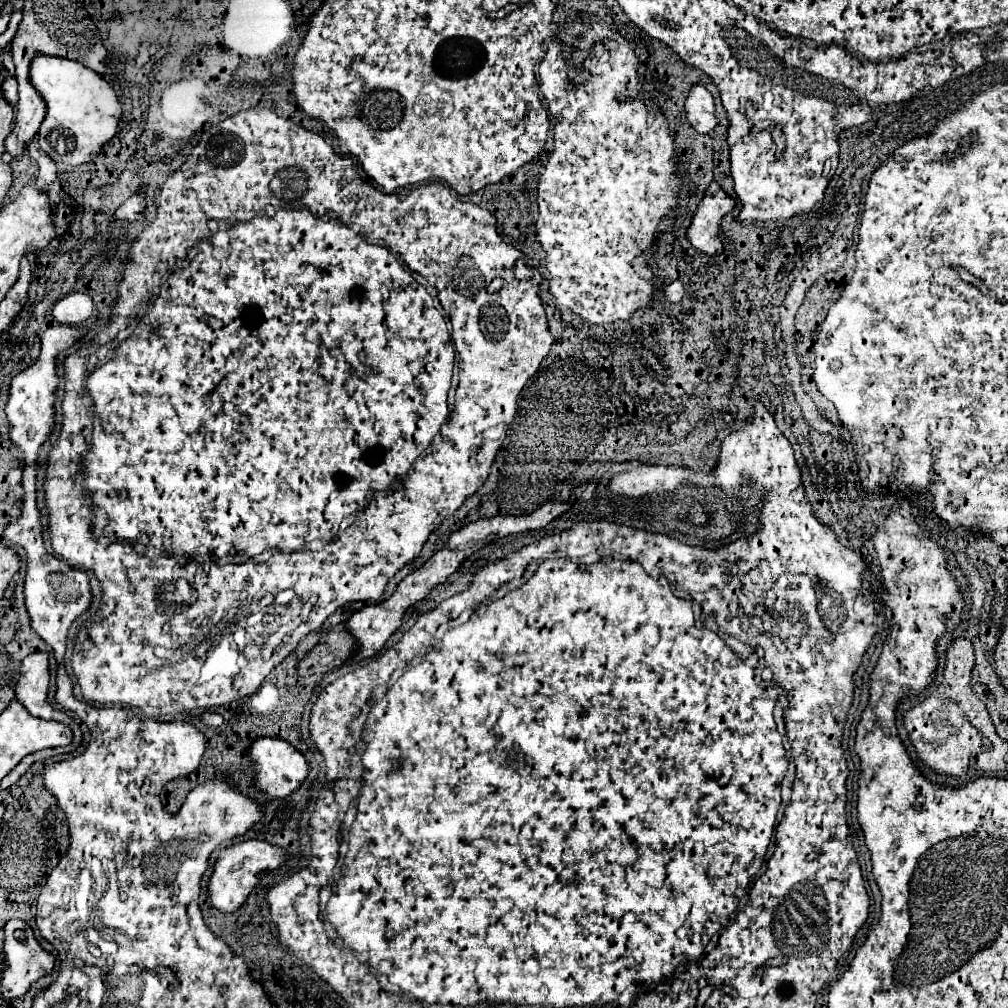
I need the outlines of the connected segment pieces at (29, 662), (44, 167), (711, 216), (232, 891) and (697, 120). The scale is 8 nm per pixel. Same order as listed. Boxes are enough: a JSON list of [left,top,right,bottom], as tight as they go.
[[15,653,75,727],[27,141,58,188],[687,181,735,255],[207,839,287,913],[685,83,717,133]]

